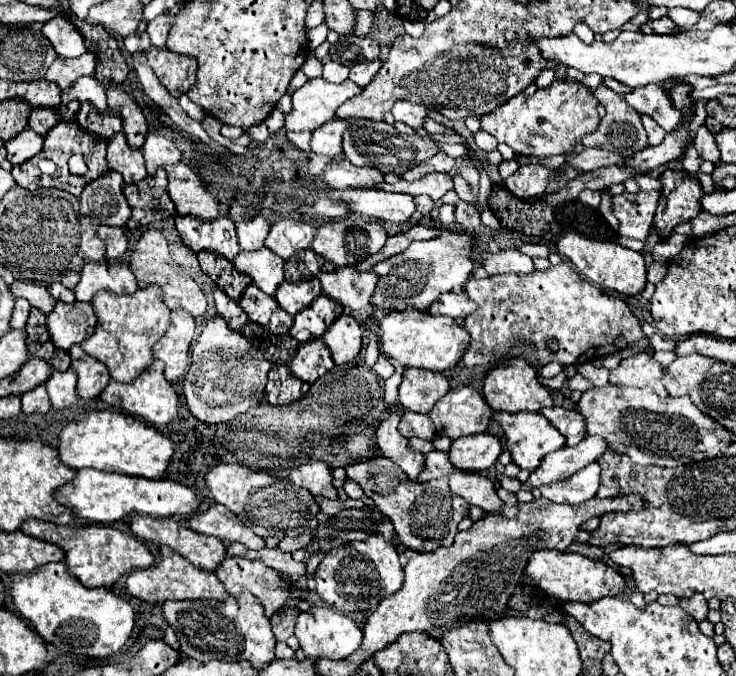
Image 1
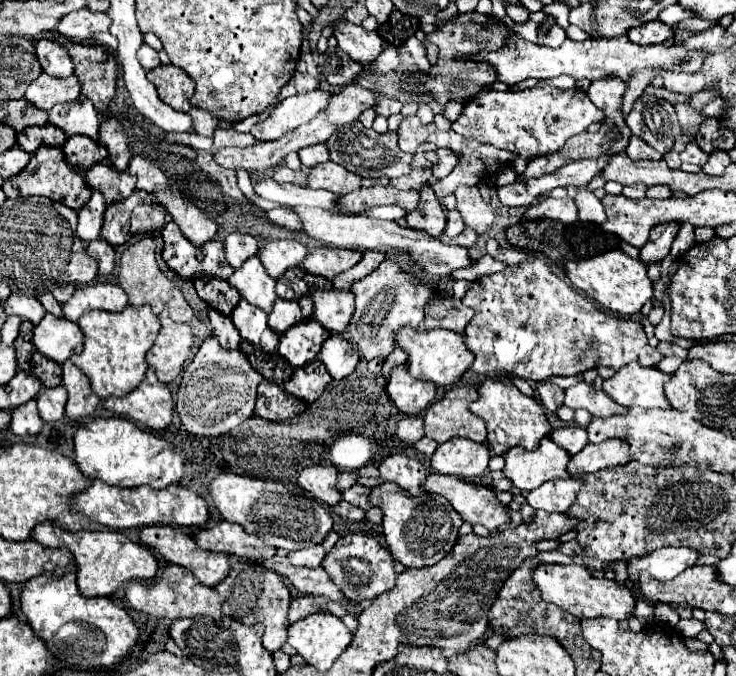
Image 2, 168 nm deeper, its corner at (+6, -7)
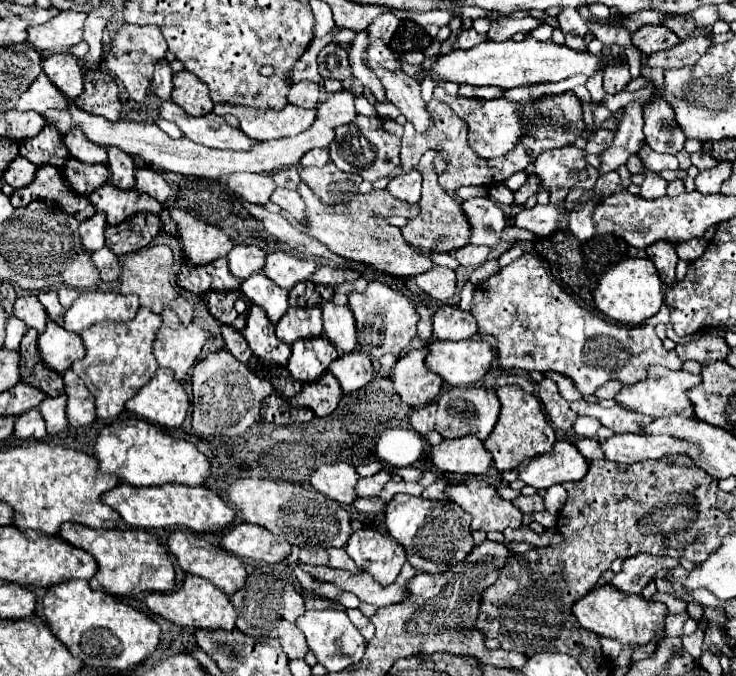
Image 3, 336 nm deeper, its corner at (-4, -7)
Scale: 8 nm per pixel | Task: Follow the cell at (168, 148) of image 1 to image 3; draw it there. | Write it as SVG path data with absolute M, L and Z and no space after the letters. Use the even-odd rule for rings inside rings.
M139 168L135 174L135 190L139 192L147 192L149 196L153 196L157 202L165 202L171 194L171 186L165 182L165 178L151 168Z

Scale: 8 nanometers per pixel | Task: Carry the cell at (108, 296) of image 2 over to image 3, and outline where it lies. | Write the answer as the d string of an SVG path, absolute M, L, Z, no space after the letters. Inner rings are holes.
M83 292L75 304L65 312L65 328L69 332L81 332L89 328L91 324L103 322L103 320L115 320L115 322L127 322L137 314L139 298L129 294L117 294L117 292Z

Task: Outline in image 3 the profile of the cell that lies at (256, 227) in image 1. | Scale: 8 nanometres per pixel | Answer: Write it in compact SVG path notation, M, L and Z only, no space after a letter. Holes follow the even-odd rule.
M237 244L233 246L233 250L227 254L229 260L229 268L233 272L233 276L237 278L249 278L253 272L261 270L265 264L265 252L259 246L251 246L251 244Z

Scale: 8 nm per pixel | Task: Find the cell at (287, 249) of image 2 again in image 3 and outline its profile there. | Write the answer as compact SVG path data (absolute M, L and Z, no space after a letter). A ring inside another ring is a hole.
M281 250L267 254L265 266L263 266L263 274L285 290L291 290L297 282L309 280L309 276L315 270L317 270L317 262L299 258L299 256L281 252Z

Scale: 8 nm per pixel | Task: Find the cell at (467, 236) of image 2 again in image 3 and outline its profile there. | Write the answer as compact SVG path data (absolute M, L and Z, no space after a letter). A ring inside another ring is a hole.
M467 244L467 246L459 248L459 250L455 250L453 254L455 254L455 258L459 260L461 266L473 266L473 268L477 268L477 266L481 266L487 260L489 246L473 246L473 244Z

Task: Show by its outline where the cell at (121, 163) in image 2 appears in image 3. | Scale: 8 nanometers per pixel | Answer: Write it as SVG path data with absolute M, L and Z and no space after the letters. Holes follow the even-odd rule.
M107 148L109 158L107 164L111 168L111 182L119 188L131 188L135 184L135 164L133 156L127 156L127 152L119 148Z

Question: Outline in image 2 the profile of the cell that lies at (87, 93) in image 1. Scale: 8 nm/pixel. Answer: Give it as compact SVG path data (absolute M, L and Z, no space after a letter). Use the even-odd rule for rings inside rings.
M73 100L69 104L57 104L49 112L49 124L61 128L67 136L87 136L93 142L99 140L99 114L89 100Z

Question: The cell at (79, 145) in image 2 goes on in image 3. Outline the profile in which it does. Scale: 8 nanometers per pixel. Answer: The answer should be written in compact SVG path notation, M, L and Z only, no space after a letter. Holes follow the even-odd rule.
M69 158L63 168L63 176L75 192L89 196L109 180L109 168L107 164L79 164L79 160Z

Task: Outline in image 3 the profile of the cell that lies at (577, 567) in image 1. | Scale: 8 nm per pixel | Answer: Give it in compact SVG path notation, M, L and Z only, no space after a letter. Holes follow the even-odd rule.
M611 584L593 588L587 596L577 600L571 610L583 628L601 636L611 636L621 644L647 644L653 636L665 636L667 608L661 602L649 602L643 596L627 596L627 592L611 588Z

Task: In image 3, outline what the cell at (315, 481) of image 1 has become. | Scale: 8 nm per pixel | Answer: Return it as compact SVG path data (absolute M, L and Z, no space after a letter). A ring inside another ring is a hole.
M339 462L339 464L325 464L319 466L313 476L311 476L311 486L329 496L331 500L337 500L339 504L351 504L357 494L355 494L355 484L357 484L357 472L351 464Z

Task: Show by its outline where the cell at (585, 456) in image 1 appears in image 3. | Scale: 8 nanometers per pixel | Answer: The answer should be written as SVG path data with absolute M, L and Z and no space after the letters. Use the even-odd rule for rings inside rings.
M613 434L603 444L605 460L617 464L637 464L641 460L655 460L663 454L683 454L689 444L671 436L643 436L643 434Z

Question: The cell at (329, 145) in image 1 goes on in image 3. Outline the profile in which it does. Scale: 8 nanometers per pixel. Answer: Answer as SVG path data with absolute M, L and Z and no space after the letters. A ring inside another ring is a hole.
M313 148L303 156L301 166L325 166L327 162L329 162L329 150L327 148Z

